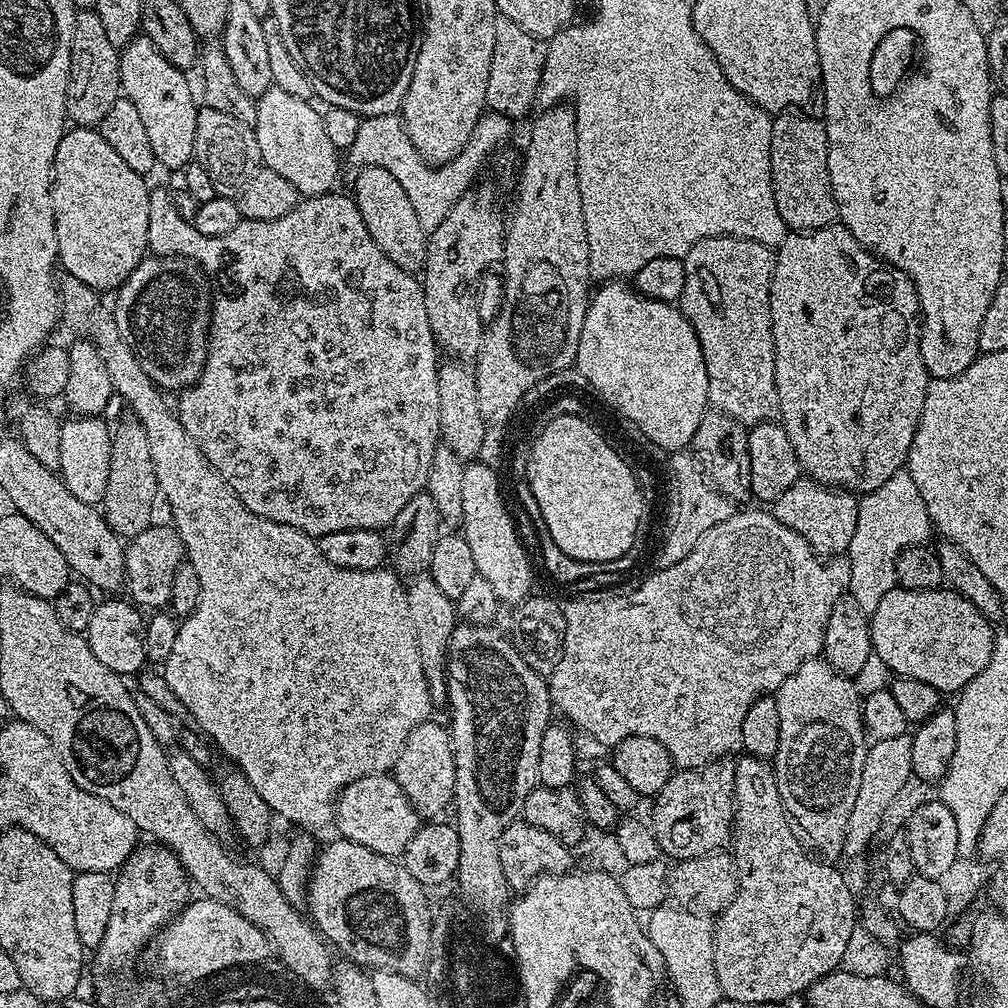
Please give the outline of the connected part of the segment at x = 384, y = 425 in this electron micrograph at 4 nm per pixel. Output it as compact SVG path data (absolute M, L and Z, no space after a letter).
M153 187L148 194L148 201L150 202L150 222L146 226L148 252L153 256L180 256L184 260L191 260L192 263L200 267L205 276L210 278L216 291L212 298L208 357L204 363L204 369L191 388L185 388L179 393L180 408L178 407L178 415L182 426L186 430L186 434L190 434L190 438L196 443L198 450L202 450L202 454L210 462L210 466L214 466L214 470L218 470L218 474L222 474L222 478L232 487L234 494L238 494L240 501L250 511L267 520L273 520L286 526L294 526L313 538L318 538L322 534L334 534L334 530L387 529L398 518L398 510L402 510L402 506L406 506L406 502L410 502L410 498L414 498L414 494L425 491L428 475L430 474L430 462L434 458L434 450L441 439L440 411L438 410L438 378L436 376L438 367L436 352L438 353L438 345L434 334L430 330L430 318L426 318L424 285L413 273L394 266L394 262L390 262L390 258L386 258L386 254L382 254L382 250L378 250L374 238L370 238L370 230L366 230L366 222L362 222L362 214L358 214L358 206L355 199L351 195L336 195L309 196L301 199L296 208L290 210L290 214L286 214L282 218L274 218L273 220L241 219L240 224L234 226L234 230L230 230L230 234L222 234L218 238L206 238L206 234L198 234L198 230L192 225L191 220L182 218L182 214L178 214L176 202L171 191L168 193L164 188Z

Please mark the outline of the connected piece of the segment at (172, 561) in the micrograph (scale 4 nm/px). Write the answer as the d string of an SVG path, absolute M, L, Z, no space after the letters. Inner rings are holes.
M153 523L142 530L142 534L131 537L124 550L124 584L128 588L127 595L131 603L144 610L164 610L169 607L168 599L174 574L186 560L180 535L175 528L164 524Z

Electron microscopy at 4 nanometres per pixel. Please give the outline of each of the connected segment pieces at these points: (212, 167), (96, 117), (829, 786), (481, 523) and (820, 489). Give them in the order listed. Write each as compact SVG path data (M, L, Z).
M207 106L201 107L196 114L194 150L195 163L200 164L202 170L206 170L206 174L210 174L218 196L239 196L244 183L262 164L255 127L251 123L230 118L230 114L221 114Z
M82 9L75 13L72 24L70 20L70 35L66 40L66 54L70 58L70 70L68 71L68 81L66 82L66 116L73 125L76 126L99 126L102 118L106 118L106 114L110 111L110 106L114 106L114 102L121 96L120 90L120 52L110 42L110 37L106 35L106 30L102 26L102 18L98 18L95 10Z
M813 658L798 666L798 670L794 670L794 674L790 674L786 682L782 682L782 686L774 695L780 723L778 750L774 757L778 794L782 794L784 808L793 825L802 833L803 839L821 857L839 857L844 851L846 822L850 822L850 810L854 810L854 798L858 798L858 785L862 783L862 766L868 753L864 719L860 717L860 692L849 677L835 672L824 659Z
M472 462L462 478L462 535L470 542L476 575L486 578L502 603L521 604L533 595L532 564L524 553L524 544L516 533L516 524L504 505L500 480L488 464Z
M801 478L774 502L774 514L782 526L794 530L814 549L817 556L831 558L844 556L851 540L854 526L858 526L859 499L847 490L834 490L833 485L820 484L811 478Z

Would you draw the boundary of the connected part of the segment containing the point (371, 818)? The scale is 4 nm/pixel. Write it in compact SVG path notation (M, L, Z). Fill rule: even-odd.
M379 772L358 778L347 784L340 792L340 798L336 802L336 815L334 828L339 835L350 842L358 842L358 846L366 846L366 850L374 850L383 856L393 858L403 857L410 838L422 827L422 817L414 805L408 801L406 794L402 794L402 786L398 786L395 775Z

